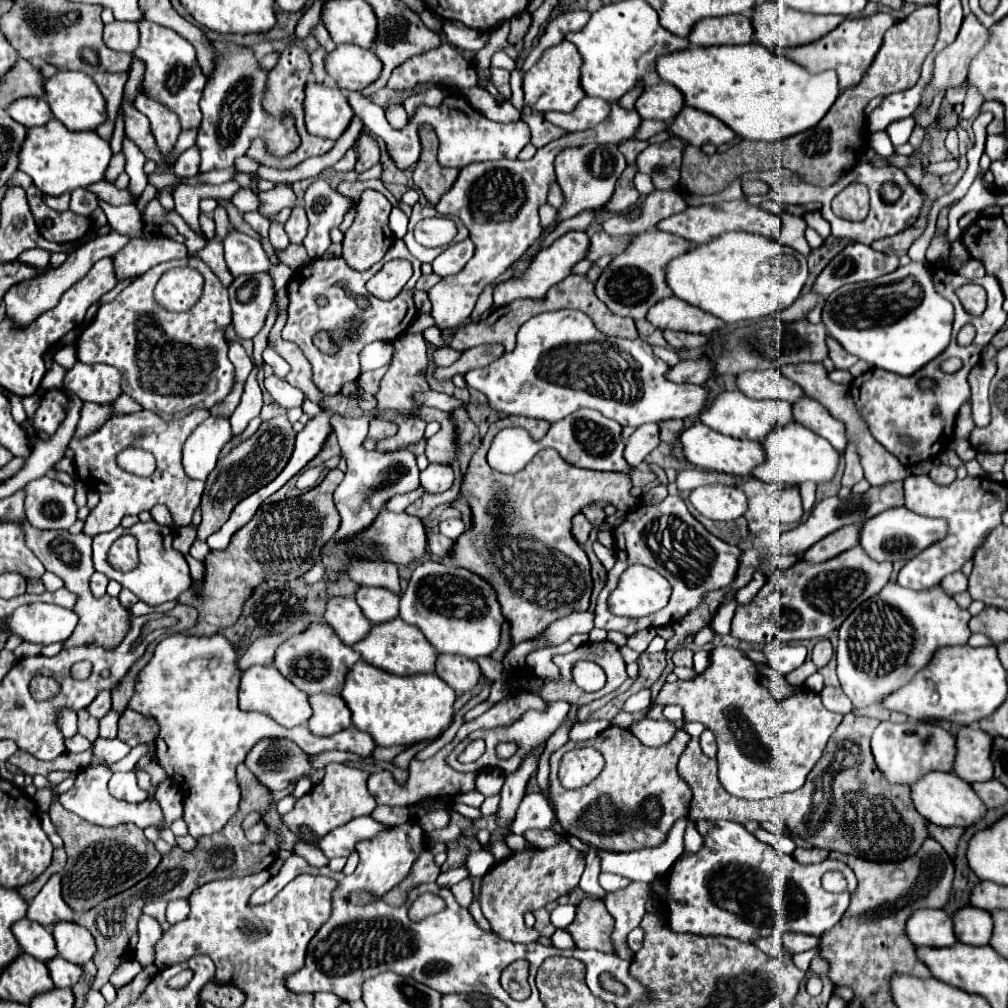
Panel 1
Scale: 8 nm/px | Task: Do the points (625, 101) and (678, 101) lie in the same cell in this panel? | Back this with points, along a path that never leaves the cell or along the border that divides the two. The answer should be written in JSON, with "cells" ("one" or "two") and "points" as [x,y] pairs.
{"cells":"two","points":[[636,111],[635,103],[636,100],[638,100],[638,98],[642,95],[642,92],[644,91],[644,84]]}

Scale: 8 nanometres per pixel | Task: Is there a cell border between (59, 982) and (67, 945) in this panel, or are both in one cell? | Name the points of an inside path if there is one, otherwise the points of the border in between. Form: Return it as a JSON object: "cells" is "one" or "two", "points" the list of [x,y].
{"cells":"two","points":[[58,956],[65,958],[68,962],[72,962],[72,964],[77,964],[78,966],[82,967]]}

